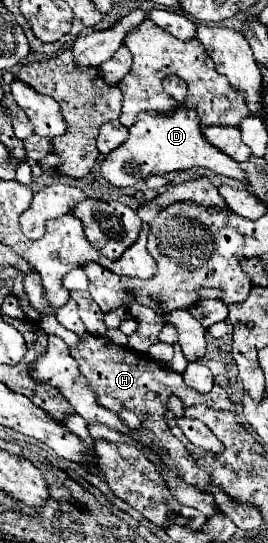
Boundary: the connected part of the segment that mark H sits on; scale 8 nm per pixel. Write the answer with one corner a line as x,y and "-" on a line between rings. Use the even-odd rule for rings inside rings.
91,333
81,335
81,343
77,347
71,347
69,353
79,363
81,375
87,377
93,391
97,393
99,403
105,409
117,413
123,423
129,423
129,427
141,427
141,431
149,431
149,433
157,435
157,439
161,439
161,447
165,447
165,451
169,451
169,463
173,463
173,467
177,467
181,471
181,475
185,475
185,479
189,479
189,483
201,483
201,487
209,487
209,477
199,467
193,467
193,461
189,459
189,455
185,455
183,443
177,437
173,437
163,415
167,411
165,401
173,395
179,397
187,407
197,405
197,403
209,403
209,407
213,407
213,409
231,409
231,401
223,387
215,385
213,391
207,395
195,393
193,389
189,389
185,385
185,381
179,373
175,373
171,369
161,369
155,363
147,363
145,357
129,351
127,347
113,345
111,339
91,335

